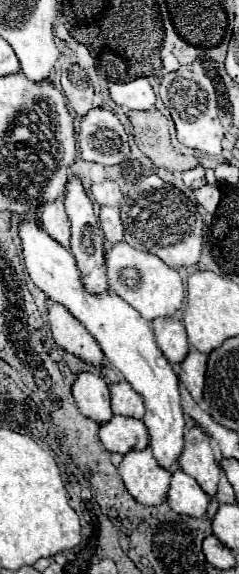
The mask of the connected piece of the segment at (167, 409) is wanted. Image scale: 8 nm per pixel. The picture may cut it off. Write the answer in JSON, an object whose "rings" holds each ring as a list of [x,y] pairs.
{"rings":[[[29,218],[21,220],[19,238],[31,280],[51,300],[63,304],[89,330],[89,334],[99,342],[107,362],[115,366],[123,374],[123,378],[143,396],[147,408],[143,422],[149,428],[149,446],[153,450],[153,456],[165,470],[173,468],[179,460],[179,454],[183,452],[185,434],[185,420],[179,404],[179,378],[171,368],[169,360],[155,344],[151,324],[117,294],[87,294],[79,280],[79,270],[75,266],[73,254],[59,242],[55,242],[39,222]]]}

